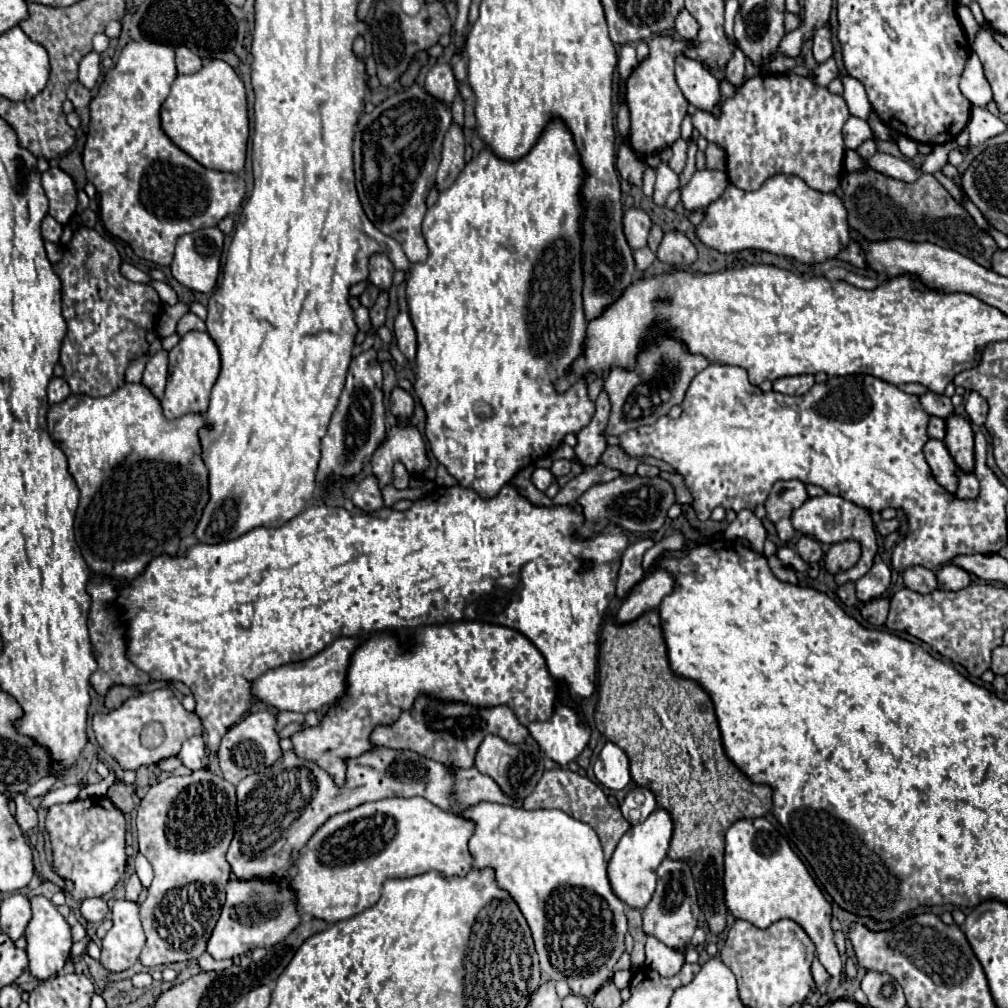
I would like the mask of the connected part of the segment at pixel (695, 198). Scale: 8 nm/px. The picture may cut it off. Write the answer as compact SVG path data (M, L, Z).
M698 170L682 188L682 204L686 210L702 210L718 200L728 186L728 174L722 170Z

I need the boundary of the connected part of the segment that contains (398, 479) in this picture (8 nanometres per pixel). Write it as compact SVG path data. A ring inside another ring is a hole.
M396 464L394 466L394 486L398 490L404 490L404 488L408 488L408 480L410 480L410 476L408 476L406 468L402 464Z

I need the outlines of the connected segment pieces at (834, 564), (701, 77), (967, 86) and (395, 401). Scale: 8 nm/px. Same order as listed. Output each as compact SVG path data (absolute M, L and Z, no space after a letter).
M846 540L830 546L830 550L824 556L824 566L832 576L836 576L852 568L858 562L858 558L860 558L860 544L856 540Z
M680 56L676 60L676 80L684 98L696 110L712 114L712 108L720 104L720 82L700 62Z
M972 54L966 60L966 68L960 80L960 90L972 106L986 106L992 100L992 90L988 86L988 80L984 78L982 64L976 54Z
M396 386L396 388L392 390L390 410L392 410L392 414L398 416L398 418L408 418L408 416L412 414L412 410L414 410L414 400L412 400L412 396L410 396L404 388Z

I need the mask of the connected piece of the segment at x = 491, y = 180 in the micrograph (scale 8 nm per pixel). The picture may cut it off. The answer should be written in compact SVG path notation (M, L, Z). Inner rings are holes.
M552 118L542 130L534 148L520 160L502 160L490 148L480 150L458 174L456 182L440 192L438 202L426 212L422 222L422 234L428 244L428 258L422 264L414 264L410 268L410 278L406 280L406 296L410 306L410 318L418 334L418 356L416 356L416 384L414 390L426 410L426 438L436 460L446 466L446 470L460 482L460 486L476 490L482 498L492 498L500 492L500 488L518 472L522 466L534 464L540 456L550 454L566 434L578 432L584 428L592 414L594 402L588 398L586 382L578 380L566 394L558 394L554 390L554 382L566 374L570 364L582 354L582 344L586 336L586 316L582 306L582 218L584 218L584 202L580 196L580 188L584 186L584 166L580 164L580 154L576 152L576 144L572 132L560 118ZM486 402L494 408L494 416L490 420L482 420L474 412L474 404Z

